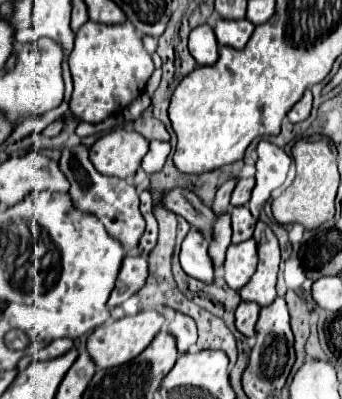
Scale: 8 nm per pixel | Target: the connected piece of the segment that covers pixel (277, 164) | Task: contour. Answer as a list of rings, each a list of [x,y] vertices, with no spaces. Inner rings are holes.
[[[261,140],[257,146],[257,184],[253,188],[253,196],[249,200],[249,210],[251,214],[257,218],[257,206],[263,206],[269,198],[271,192],[279,186],[283,186],[289,166],[291,166],[291,158],[273,142],[269,140]]]

